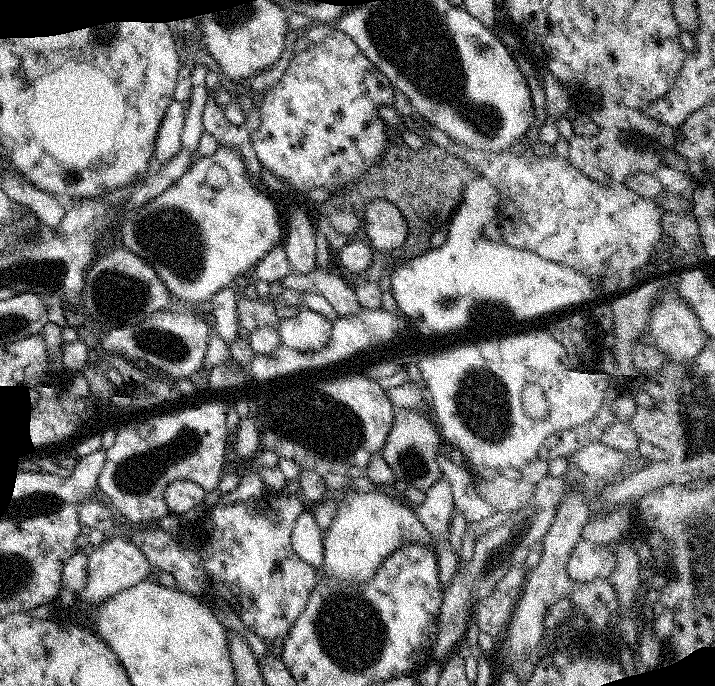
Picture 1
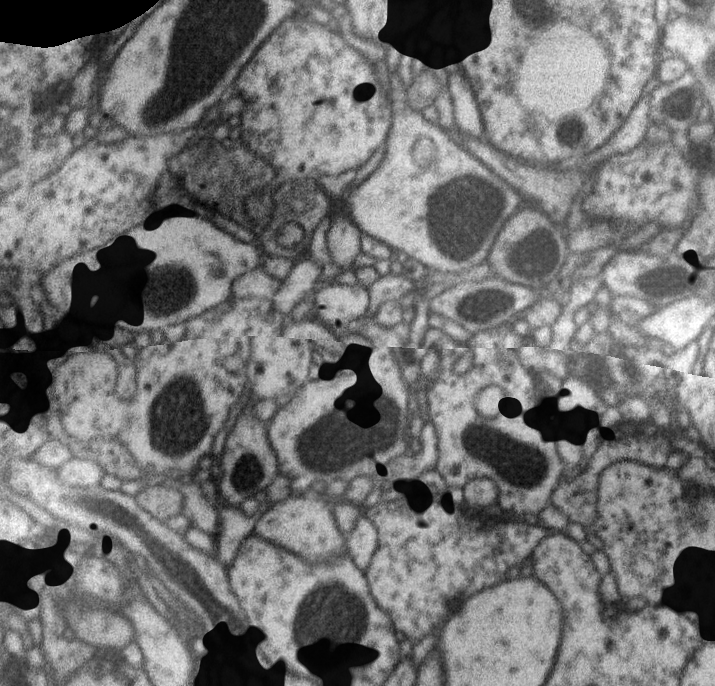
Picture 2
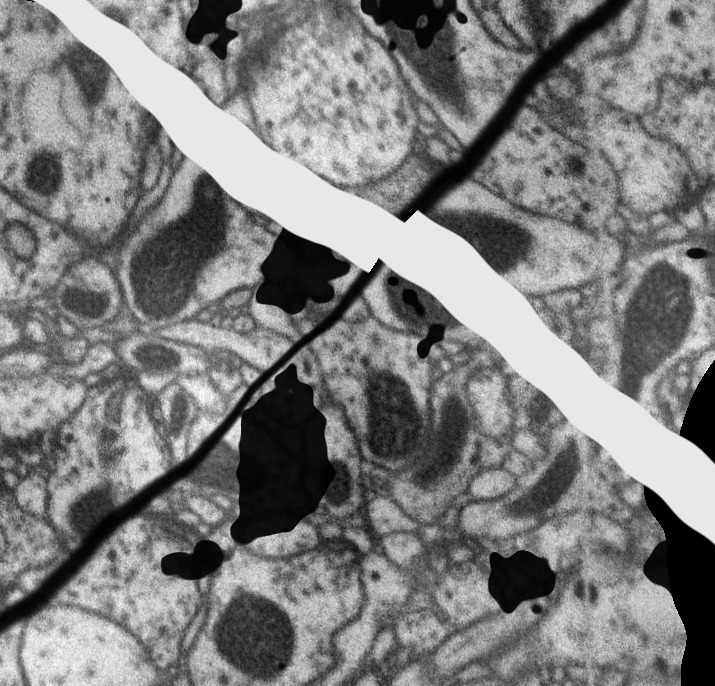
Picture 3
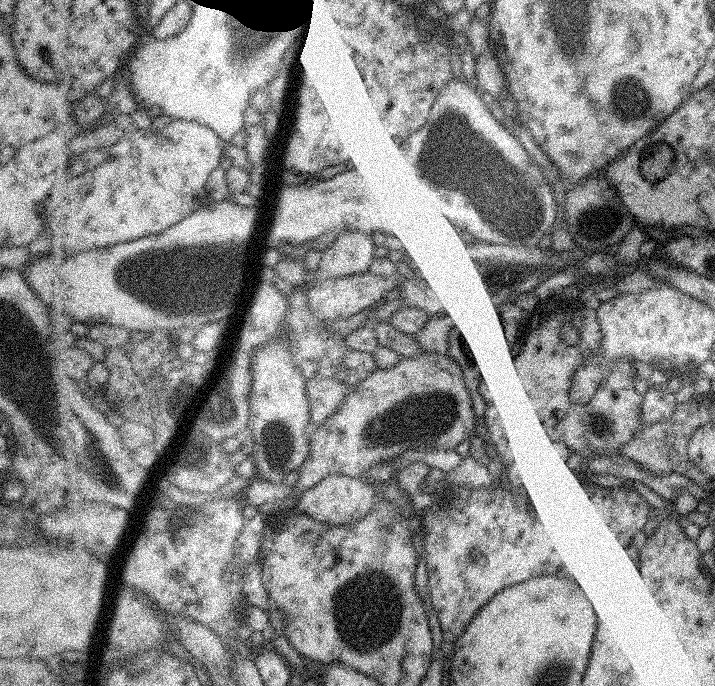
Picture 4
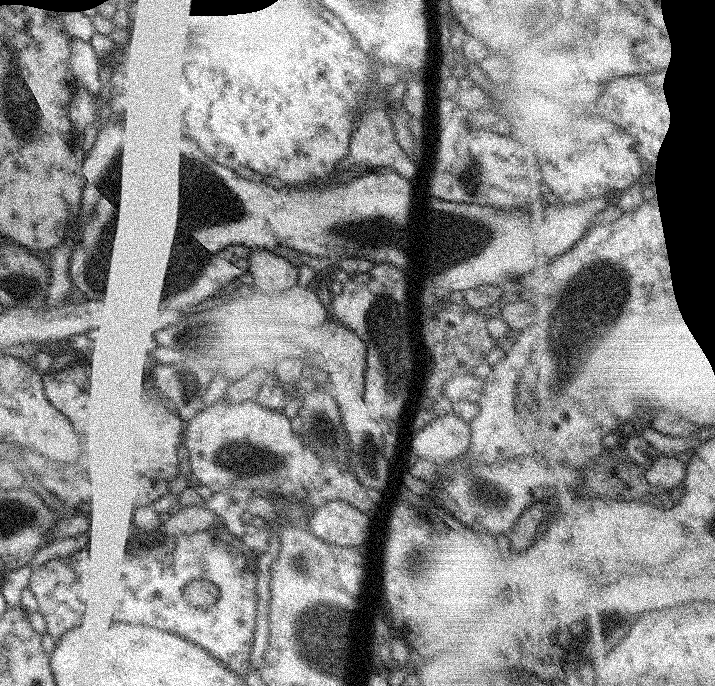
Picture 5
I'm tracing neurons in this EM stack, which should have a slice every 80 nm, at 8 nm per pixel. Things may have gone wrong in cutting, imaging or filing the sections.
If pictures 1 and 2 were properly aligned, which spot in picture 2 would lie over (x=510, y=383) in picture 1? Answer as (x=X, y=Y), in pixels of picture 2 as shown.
(x=150, y=406)

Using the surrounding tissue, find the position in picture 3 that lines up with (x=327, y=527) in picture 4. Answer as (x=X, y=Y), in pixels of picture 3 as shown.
(x=294, y=553)

